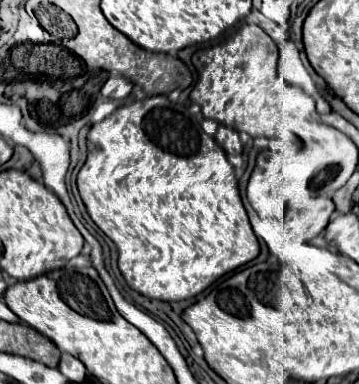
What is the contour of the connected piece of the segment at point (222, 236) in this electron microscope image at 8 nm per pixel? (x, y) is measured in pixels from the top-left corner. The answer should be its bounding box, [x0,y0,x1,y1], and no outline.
[77,94,259,302]

